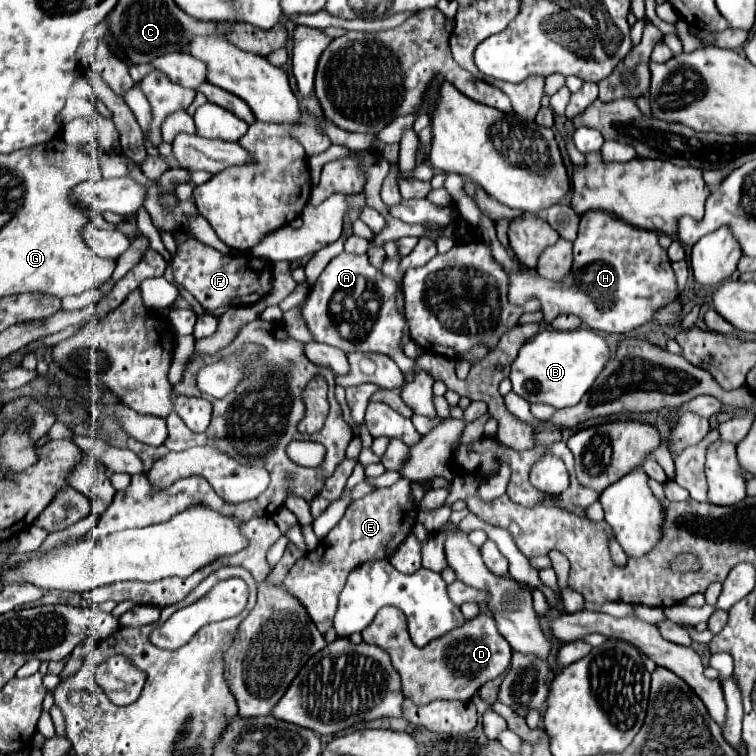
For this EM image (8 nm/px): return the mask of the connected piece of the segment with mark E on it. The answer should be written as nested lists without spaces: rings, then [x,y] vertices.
[[[402,478],[390,488],[378,488],[372,494],[354,500],[338,526],[328,532],[324,544],[320,542],[316,550],[308,552],[290,568],[284,578],[284,588],[290,592],[290,596],[296,596],[296,600],[306,608],[322,634],[332,628],[338,596],[346,584],[348,574],[358,564],[388,558],[412,532],[416,524],[416,512],[418,510],[410,498],[410,480]]]

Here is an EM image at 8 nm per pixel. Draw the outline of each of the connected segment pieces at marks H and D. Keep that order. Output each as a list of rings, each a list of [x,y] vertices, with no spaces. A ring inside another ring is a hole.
[[[600,210],[584,212],[572,252],[572,270],[560,282],[550,282],[524,266],[508,274],[510,302],[522,304],[534,296],[542,302],[544,322],[548,324],[560,314],[574,314],[592,330],[626,334],[650,322],[660,308],[678,296],[676,276],[666,250],[658,244],[658,234],[630,226],[614,214]]]
[[[386,606],[376,614],[374,622],[362,632],[362,638],[364,642],[388,652],[392,666],[400,672],[402,692],[414,704],[428,704],[434,700],[468,700],[488,680],[494,680],[496,676],[506,672],[510,664],[508,642],[500,636],[492,614],[478,614],[476,618],[466,620],[462,626],[454,628],[454,632],[446,632],[446,636],[440,636],[424,648],[418,648],[412,644],[408,636],[404,614],[394,606]]]

